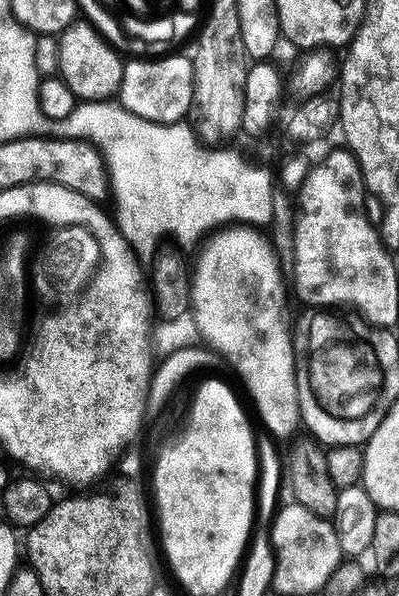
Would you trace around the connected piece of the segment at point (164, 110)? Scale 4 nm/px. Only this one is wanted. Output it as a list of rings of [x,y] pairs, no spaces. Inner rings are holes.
[[[158,57],[155,61],[130,61],[122,66],[122,85],[117,100],[132,115],[171,125],[183,120],[194,104],[194,63],[186,57]]]

